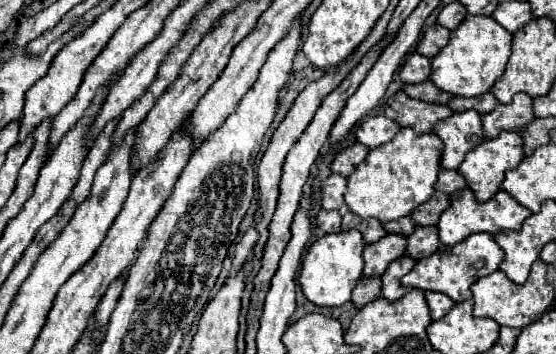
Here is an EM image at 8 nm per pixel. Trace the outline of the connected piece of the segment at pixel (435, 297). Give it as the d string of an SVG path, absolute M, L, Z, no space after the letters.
M425 292L425 300L427 300L427 306L431 310L433 320L443 318L455 306L455 302L449 296L443 296L439 292Z

